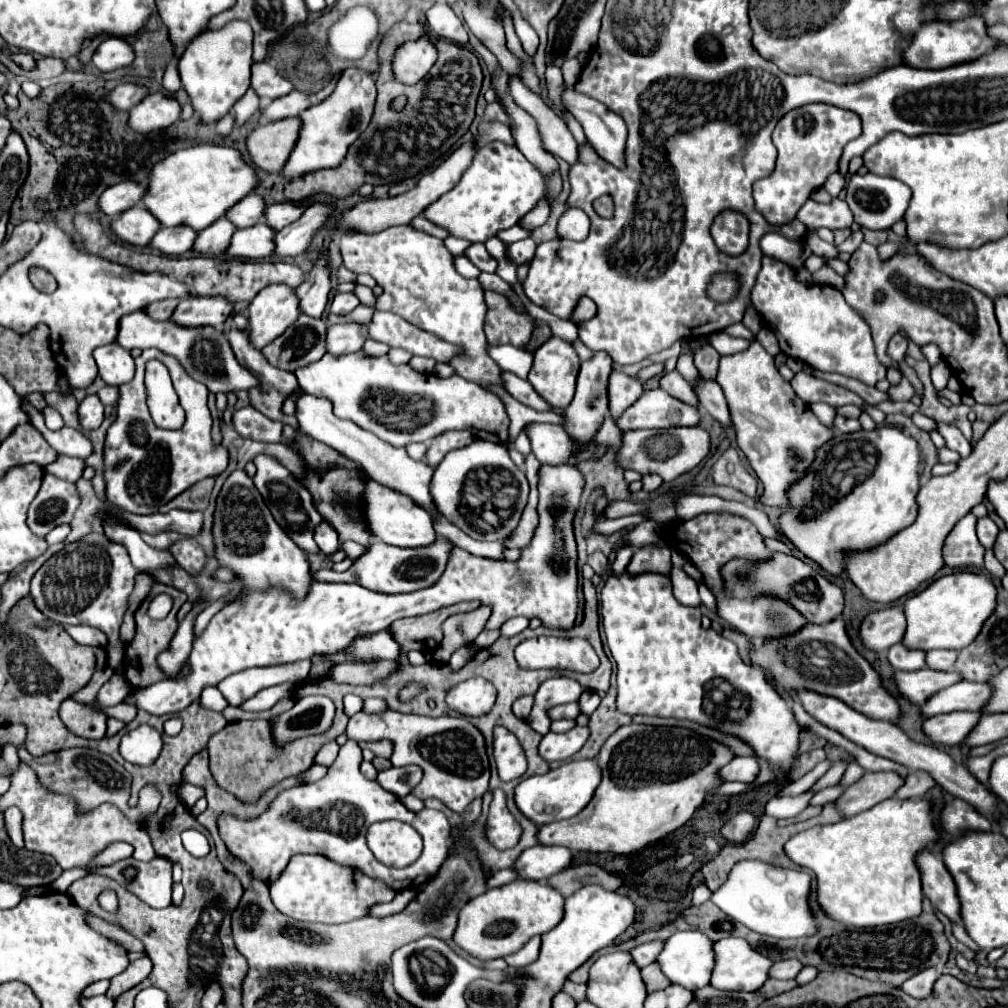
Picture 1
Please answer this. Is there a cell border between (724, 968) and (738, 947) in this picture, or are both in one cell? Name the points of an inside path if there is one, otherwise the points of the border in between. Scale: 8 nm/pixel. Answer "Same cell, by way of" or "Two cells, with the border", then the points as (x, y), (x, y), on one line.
Same cell, by way of (737, 960)

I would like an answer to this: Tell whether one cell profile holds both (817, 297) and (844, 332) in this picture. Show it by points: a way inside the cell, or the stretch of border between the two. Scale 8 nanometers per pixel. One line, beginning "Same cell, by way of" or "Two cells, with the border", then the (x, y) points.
Same cell, by way of (839, 327)

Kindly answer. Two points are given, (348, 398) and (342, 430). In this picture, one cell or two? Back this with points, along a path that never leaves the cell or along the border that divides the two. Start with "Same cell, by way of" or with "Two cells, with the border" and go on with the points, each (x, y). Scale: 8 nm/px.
Two cells, with the border (304, 393), (328, 398), (332, 402), (335, 416), (354, 422), (357, 426), (375, 434), (383, 442), (395, 446)

